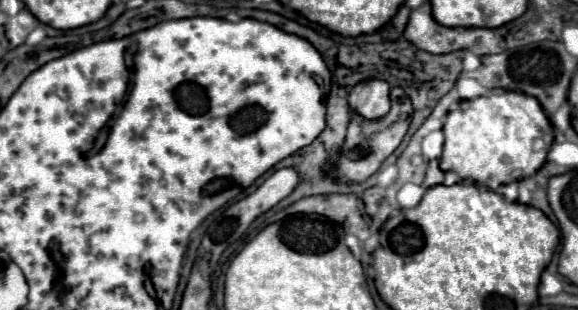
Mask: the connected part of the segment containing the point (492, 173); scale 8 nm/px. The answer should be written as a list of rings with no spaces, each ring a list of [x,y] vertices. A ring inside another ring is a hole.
[[[496,91],[486,97],[460,101],[458,109],[448,113],[443,132],[446,139],[440,169],[454,171],[460,179],[470,179],[492,191],[534,175],[544,165],[554,141],[554,129],[538,99],[514,91]]]

